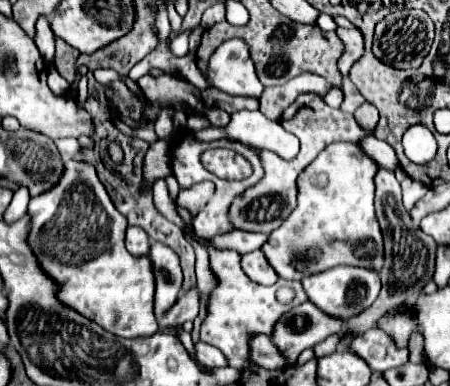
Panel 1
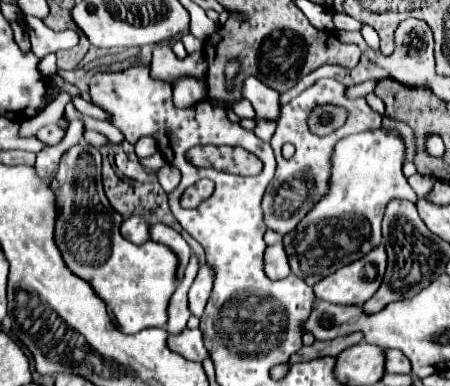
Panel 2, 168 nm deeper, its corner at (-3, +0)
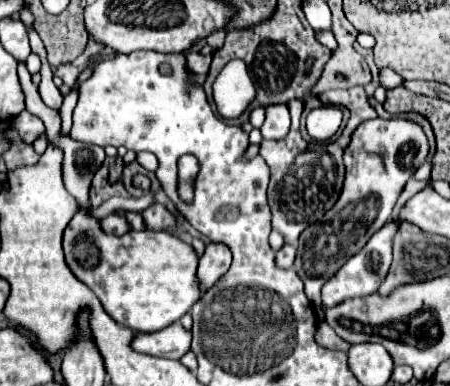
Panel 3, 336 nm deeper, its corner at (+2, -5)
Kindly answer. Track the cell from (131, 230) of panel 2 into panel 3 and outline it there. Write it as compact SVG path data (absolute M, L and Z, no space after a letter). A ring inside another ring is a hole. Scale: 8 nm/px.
M109 214L107 218L101 220L101 226L107 234L115 234L115 236L123 236L131 230L131 226L127 224L127 218L119 216L119 214Z

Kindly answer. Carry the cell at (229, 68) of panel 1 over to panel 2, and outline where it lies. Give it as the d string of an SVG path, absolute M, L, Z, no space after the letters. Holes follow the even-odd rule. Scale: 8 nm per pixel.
M248 77L244 81L242 93L254 105L258 119L278 121L278 117L280 117L280 93L272 91L270 87L264 87L264 83L260 83L258 79L252 79L252 77Z

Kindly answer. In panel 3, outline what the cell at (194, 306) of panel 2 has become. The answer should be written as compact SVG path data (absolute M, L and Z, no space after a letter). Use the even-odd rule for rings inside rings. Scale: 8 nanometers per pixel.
M207 244L205 254L199 260L197 266L197 282L199 290L205 292L211 288L231 266L231 252L223 244Z

